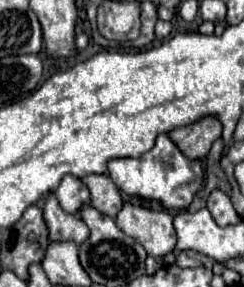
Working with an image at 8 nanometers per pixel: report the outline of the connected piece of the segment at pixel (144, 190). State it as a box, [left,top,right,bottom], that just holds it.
[107,135,203,209]

